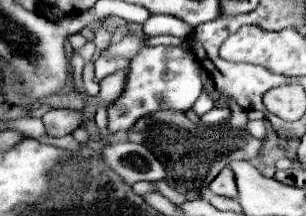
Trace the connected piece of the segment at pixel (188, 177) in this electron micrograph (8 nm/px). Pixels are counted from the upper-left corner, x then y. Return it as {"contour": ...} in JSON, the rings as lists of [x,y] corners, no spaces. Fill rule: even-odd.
{"contour":[[[159,110],[159,112],[153,112],[151,116],[143,116],[139,118],[127,132],[127,138],[129,142],[139,142],[143,144],[145,148],[149,148],[155,156],[159,156],[165,172],[167,172],[167,182],[171,184],[171,188],[175,188],[177,192],[185,194],[189,200],[195,200],[201,196],[201,190],[207,188],[211,184],[209,176],[217,176],[231,160],[253,160],[261,154],[263,150],[263,144],[261,140],[253,138],[247,130],[239,130],[239,128],[233,128],[229,122],[223,122],[223,124],[193,124],[185,112],[171,112],[171,110]]]}

